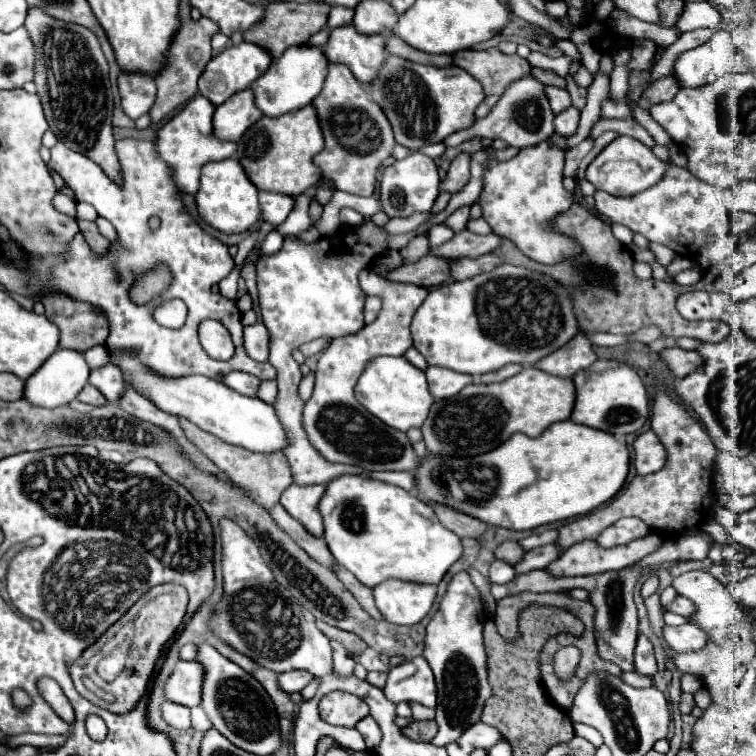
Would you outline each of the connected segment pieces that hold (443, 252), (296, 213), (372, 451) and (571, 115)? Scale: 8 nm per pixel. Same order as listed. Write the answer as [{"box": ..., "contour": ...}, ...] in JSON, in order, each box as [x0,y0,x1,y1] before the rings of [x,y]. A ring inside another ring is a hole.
[{"box":[431,230,503,258],"contour":[[[463,230],[459,234],[455,234],[451,238],[451,242],[431,250],[431,254],[439,254],[439,256],[447,256],[447,258],[463,258],[463,256],[477,258],[477,256],[489,254],[495,248],[499,248],[501,242],[503,242],[503,238],[495,232],[491,232],[487,236],[479,236],[469,230]]]},{"box":[275,188,315,236],"contour":[[[313,188],[313,190],[307,190],[307,194],[297,196],[291,214],[289,214],[287,220],[285,220],[283,224],[279,224],[275,230],[277,230],[279,234],[293,236],[293,234],[299,234],[309,229],[312,226],[312,222],[311,219],[307,219],[307,210],[309,210],[309,202],[311,202],[313,196],[315,196],[315,188]]]},{"box":[303,270,427,470],"contour":[[[371,270],[359,274],[359,284],[365,294],[383,298],[383,308],[377,318],[359,332],[335,338],[319,358],[315,372],[315,390],[303,406],[303,428],[315,450],[329,462],[353,464],[363,470],[415,470],[415,452],[405,432],[389,428],[379,418],[371,416],[359,402],[355,402],[353,388],[361,376],[367,360],[375,356],[403,356],[411,348],[409,324],[415,310],[427,296],[427,288],[415,284],[399,284],[379,278]]]},{"box":[555,106,579,136],"contour":[[[575,106],[565,108],[563,112],[555,114],[555,132],[561,136],[571,136],[579,124],[579,110]]]}]

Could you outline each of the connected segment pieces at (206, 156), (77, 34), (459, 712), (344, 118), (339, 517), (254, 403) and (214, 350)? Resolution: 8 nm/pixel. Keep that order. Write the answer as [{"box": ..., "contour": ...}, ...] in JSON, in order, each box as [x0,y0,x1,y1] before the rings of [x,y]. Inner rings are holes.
[{"box":[155,94,237,194],"contour":[[[197,94],[185,104],[185,108],[179,114],[175,114],[163,128],[157,130],[155,152],[169,166],[173,182],[183,194],[195,194],[199,190],[199,172],[207,162],[217,162],[235,154],[237,146],[233,142],[221,142],[213,136],[213,112],[215,106],[209,100],[205,100],[205,96]]]},{"box":[25,8,121,182],"contour":[[[29,8],[25,28],[31,32],[37,50],[35,84],[49,128],[67,148],[81,152],[103,166],[103,170],[121,182],[115,156],[115,138],[111,134],[113,96],[109,84],[109,64],[97,36],[83,26],[59,22],[39,8]]]},{"box":[423,572,491,746],"contour":[[[459,572],[453,576],[439,612],[431,618],[425,636],[423,656],[427,658],[435,682],[437,682],[437,718],[439,724],[437,736],[431,744],[445,746],[449,742],[457,742],[465,728],[481,720],[481,712],[485,700],[491,696],[491,686],[487,684],[487,666],[485,666],[485,646],[483,646],[483,624],[485,624],[483,606],[479,600],[479,592],[471,582],[467,572]]]},{"box":[313,62,397,196],"contour":[[[333,62],[327,68],[323,90],[313,98],[313,108],[325,136],[325,148],[313,156],[313,164],[321,168],[321,174],[331,180],[337,190],[357,196],[371,196],[377,182],[377,168],[391,156],[397,144],[383,108],[369,96],[359,80],[355,80],[347,66]]]},{"box":[319,474,463,588],"contour":[[[345,474],[329,482],[327,492],[319,504],[319,512],[325,522],[325,540],[331,548],[331,554],[343,568],[353,572],[369,588],[375,588],[383,580],[403,580],[437,586],[447,570],[463,554],[461,540],[435,518],[433,508],[399,486],[361,480],[359,476]]]},{"box":[111,352,289,452],"contour":[[[111,352],[111,362],[117,364],[131,384],[139,388],[149,400],[153,400],[165,412],[175,416],[183,416],[197,424],[199,428],[219,436],[227,444],[243,446],[251,452],[283,452],[289,446],[285,428],[271,404],[265,404],[259,398],[243,396],[219,380],[211,380],[207,376],[185,376],[185,378],[163,378],[151,370],[145,370],[135,354],[131,352]]]},{"box":[199,320,233,360],"contour":[[[203,320],[199,324],[199,340],[203,350],[215,360],[229,360],[233,356],[233,342],[227,328],[217,320]]]}]

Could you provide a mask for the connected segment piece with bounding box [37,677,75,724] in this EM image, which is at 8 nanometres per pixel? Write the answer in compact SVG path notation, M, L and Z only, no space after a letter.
M43 677L38 683L37 687L41 696L45 699L45 702L55 710L55 712L61 712L61 718L69 724L73 724L75 720L75 712L67 700L67 696L63 696L63 690L59 688L59 684L55 680Z

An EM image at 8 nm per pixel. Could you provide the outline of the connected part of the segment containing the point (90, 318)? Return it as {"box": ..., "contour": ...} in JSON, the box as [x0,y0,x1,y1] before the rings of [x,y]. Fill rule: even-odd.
{"box":[43,296,109,352],"contour":[[[47,296],[43,304],[45,316],[61,330],[59,348],[85,352],[91,346],[105,344],[109,332],[107,320],[91,304],[67,300],[67,296]]]}

